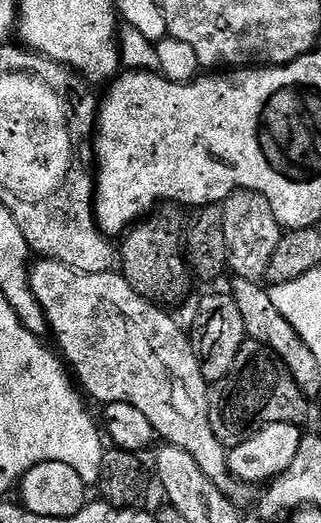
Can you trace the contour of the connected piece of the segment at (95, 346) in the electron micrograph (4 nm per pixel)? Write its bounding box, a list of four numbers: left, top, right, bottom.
[28,260,253,504]

